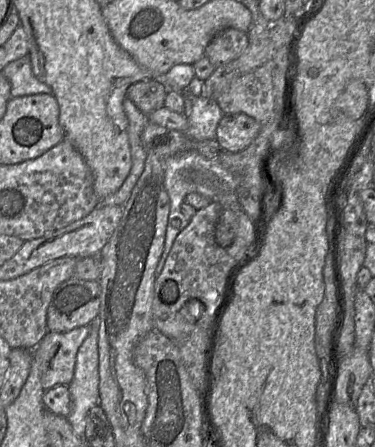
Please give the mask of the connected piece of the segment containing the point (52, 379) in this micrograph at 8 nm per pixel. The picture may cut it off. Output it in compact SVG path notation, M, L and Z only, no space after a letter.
M85 325L67 332L48 332L33 349L33 357L41 371L41 383L45 391L57 385L69 385L74 376L78 350L89 335L91 326Z

